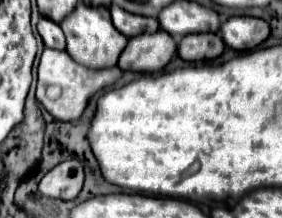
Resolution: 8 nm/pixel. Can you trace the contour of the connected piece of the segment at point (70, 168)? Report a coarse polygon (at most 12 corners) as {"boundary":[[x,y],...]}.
{"boundary":[[78,159],[64,161],[40,181],[40,193],[72,201],[84,185]]}

